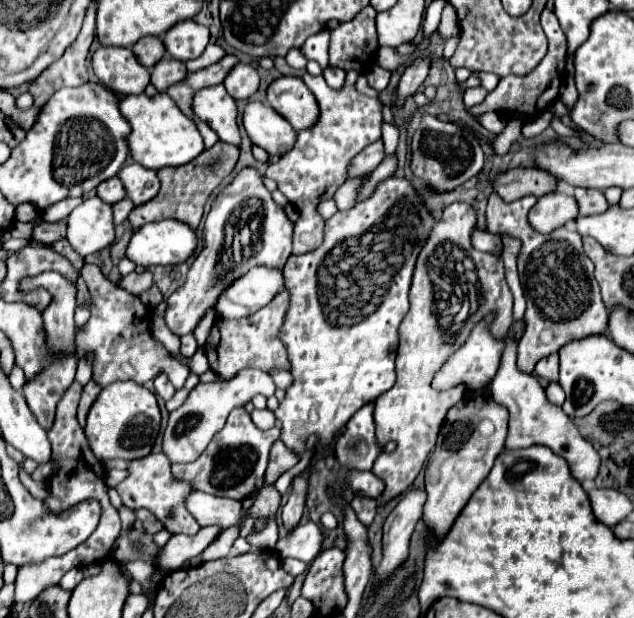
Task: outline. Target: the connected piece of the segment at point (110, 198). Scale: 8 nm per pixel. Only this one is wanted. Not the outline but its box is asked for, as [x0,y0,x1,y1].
[97,177,127,205]

